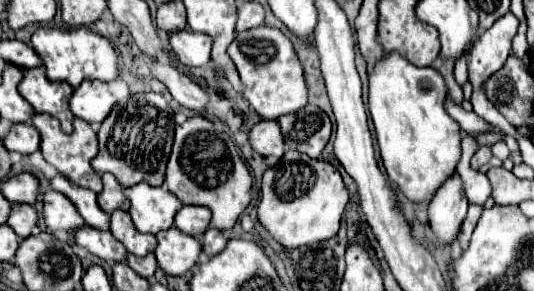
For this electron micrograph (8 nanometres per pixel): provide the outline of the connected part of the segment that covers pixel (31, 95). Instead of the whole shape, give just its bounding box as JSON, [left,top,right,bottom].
[18,66,72,132]

